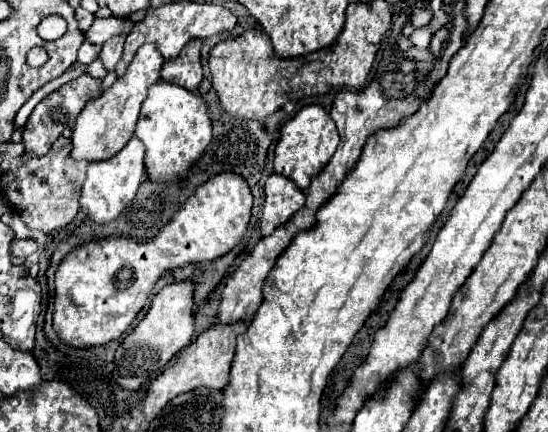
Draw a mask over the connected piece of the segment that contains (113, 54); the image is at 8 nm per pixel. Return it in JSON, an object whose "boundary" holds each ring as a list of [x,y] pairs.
{"boundary":[[[117,36],[117,38],[111,38],[103,44],[101,52],[99,52],[99,58],[105,66],[107,72],[113,72],[119,58],[121,58],[121,52],[123,52],[123,42],[125,42],[125,36]]]}

